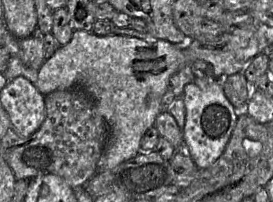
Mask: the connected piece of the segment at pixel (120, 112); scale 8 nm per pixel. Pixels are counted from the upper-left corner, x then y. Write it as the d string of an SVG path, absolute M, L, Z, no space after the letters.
M74 30L70 42L60 46L52 57L44 61L38 71L36 87L43 95L47 95L56 90L83 85L109 129L108 139L98 162L98 172L103 172L112 170L139 154L143 135L150 127L155 126L156 118L161 112L161 100L170 87L171 76L192 63L194 62L187 56L184 47L164 40L139 39L117 34L97 36L92 32Z

